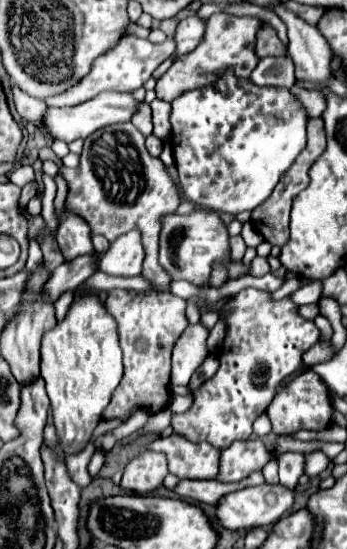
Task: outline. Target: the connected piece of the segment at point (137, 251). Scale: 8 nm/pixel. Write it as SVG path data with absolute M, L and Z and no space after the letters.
M129 231L127 235L121 235L115 243L111 243L109 251L99 259L99 271L121 277L141 275L143 259L145 251L141 245L141 235L139 231Z

